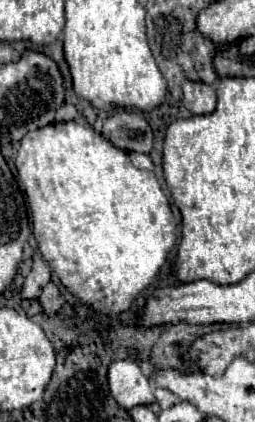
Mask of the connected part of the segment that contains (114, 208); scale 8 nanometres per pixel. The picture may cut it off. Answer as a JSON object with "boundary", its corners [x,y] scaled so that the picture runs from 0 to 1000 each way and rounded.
{"boundary":[[[267,287],[267,291],[196,291],[180,301],[157,301],[141,310],[118,310],[86,325],[78,334],[78,351],[71,353],[71,372],[63,372],[63,400],[71,400],[71,427],[90,453],[102,460],[114,483],[114,498],[125,517],[125,533],[133,533],[133,562],[149,571],[149,585],[173,604],[173,614],[196,623],[204,642],[235,656],[235,666],[298,699],[314,704],[345,727],[361,727],[369,737],[392,737],[408,746],[455,746],[478,742],[494,732],[510,732],[525,704],[541,694],[557,694],[604,661],[604,652],[620,647],[620,637],[635,633],[635,623],[659,609],[667,585],[690,571],[690,528],[675,514],[675,500],[659,491],[659,472],[635,457],[612,419],[596,405],[557,405],[533,400],[510,386],[510,372],[494,358],[455,353],[431,334],[416,334],[392,315],[376,315],[361,301],[345,296],[314,296],[298,287]]]}

